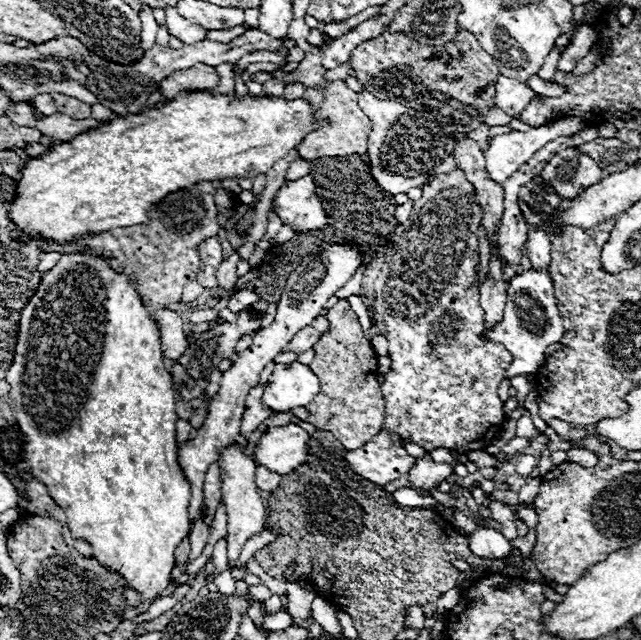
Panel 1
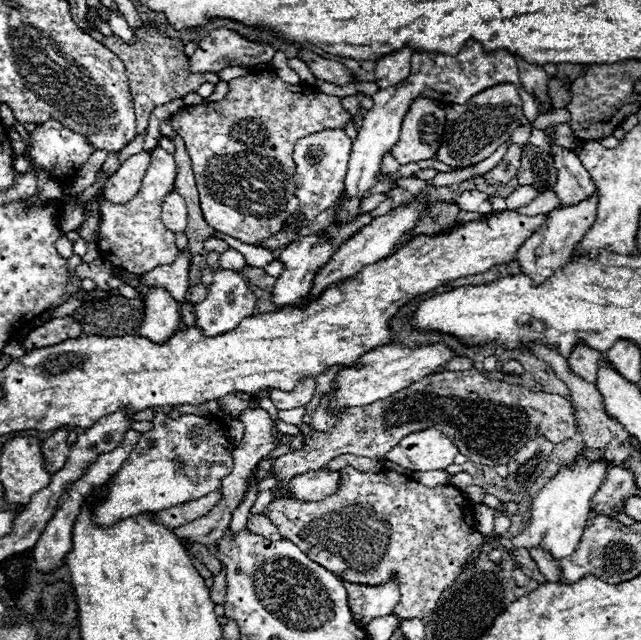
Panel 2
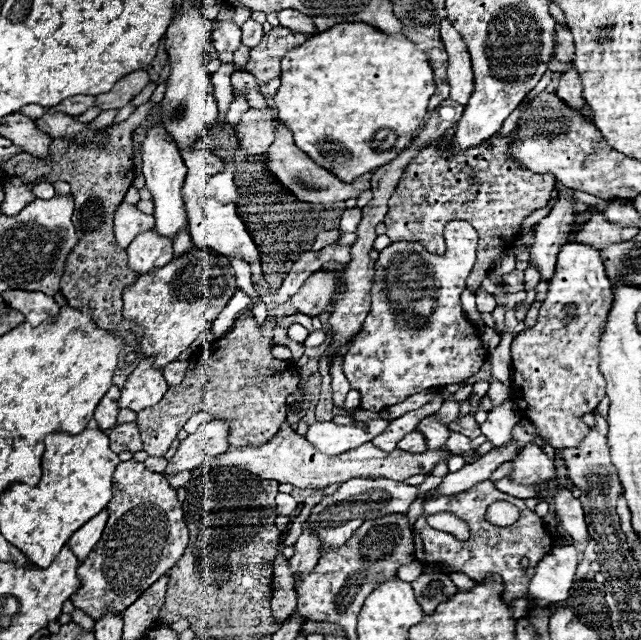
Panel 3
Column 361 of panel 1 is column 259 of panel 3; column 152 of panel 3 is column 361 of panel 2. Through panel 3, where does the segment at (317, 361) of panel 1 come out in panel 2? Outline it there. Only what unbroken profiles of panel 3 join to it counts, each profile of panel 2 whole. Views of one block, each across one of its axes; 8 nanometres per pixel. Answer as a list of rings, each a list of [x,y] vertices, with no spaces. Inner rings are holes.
[[[476,368],[430,374],[420,382],[400,390],[398,394],[384,398],[382,402],[346,408],[342,414],[338,414],[338,420],[330,430],[318,432],[312,428],[312,438],[304,438],[296,452],[258,462],[258,466],[246,478],[246,490],[252,482],[260,482],[264,476],[268,476],[270,468],[280,482],[288,482],[298,474],[326,466],[340,454],[356,454],[372,460],[384,458],[384,454],[392,450],[404,436],[426,428],[444,432],[456,442],[456,448],[468,460],[494,468],[498,464],[508,464],[508,460],[530,438],[544,436],[556,444],[572,438],[576,432],[576,418],[574,408],[566,398],[558,394],[532,392],[506,380],[490,380]]]

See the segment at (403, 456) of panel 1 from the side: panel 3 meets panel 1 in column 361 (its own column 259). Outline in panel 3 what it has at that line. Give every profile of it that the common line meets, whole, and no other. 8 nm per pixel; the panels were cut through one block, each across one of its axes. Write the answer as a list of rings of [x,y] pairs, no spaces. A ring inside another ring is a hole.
[[[284,422],[278,430],[278,434],[260,448],[230,448],[226,454],[220,454],[218,458],[206,460],[204,466],[236,466],[236,468],[244,468],[250,470],[252,474],[266,478],[266,480],[276,480],[276,482],[288,482],[296,488],[326,488],[332,484],[342,484],[350,478],[377,478],[386,477],[394,478],[394,480],[406,480],[414,474],[428,474],[434,470],[434,466],[442,460],[450,460],[454,454],[450,450],[426,450],[422,454],[410,454],[410,452],[402,452],[402,450],[394,450],[394,452],[382,452],[380,448],[376,448],[372,442],[366,442],[364,446],[358,446],[354,450],[350,450],[348,454],[338,454],[338,456],[326,456],[318,450],[314,450],[314,446],[310,446],[300,434],[296,434],[296,430],[290,428],[288,422]]]

